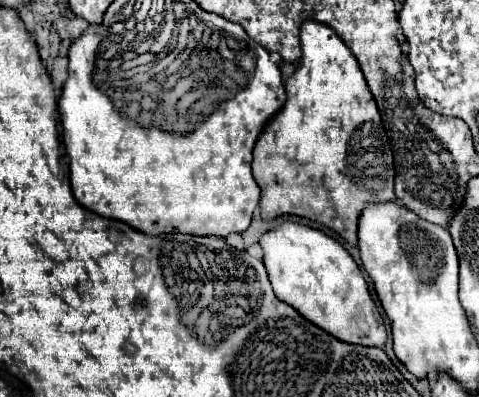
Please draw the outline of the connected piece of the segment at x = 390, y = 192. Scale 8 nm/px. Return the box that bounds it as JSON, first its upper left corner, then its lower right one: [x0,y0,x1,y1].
[252,19,396,245]

